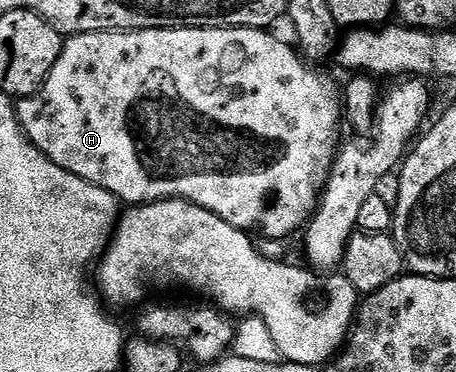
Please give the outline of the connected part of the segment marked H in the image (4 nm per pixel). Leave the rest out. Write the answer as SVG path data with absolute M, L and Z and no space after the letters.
M143 28L137 32L87 32L86 34L70 36L65 39L62 54L58 58L58 62L54 64L54 70L50 70L46 82L33 96L25 96L16 104L16 117L19 118L24 133L28 135L30 142L34 142L34 146L38 146L38 150L42 150L42 154L46 154L46 158L50 158L50 162L62 166L62 170L66 170L70 174L78 174L78 178L82 178L94 186L102 186L102 190L110 190L110 194L114 194L116 199L125 205L153 204L156 200L188 200L191 204L197 204L214 214L218 214L218 218L230 222L230 226L243 228L249 234L255 233L255 228L260 228L261 237L267 238L269 241L284 242L288 240L287 236L294 235L296 231L299 233L307 225L316 210L316 205L320 203L330 166L336 160L338 151L336 131L339 130L340 124L342 128L342 104L338 99L338 88L336 92L335 86L330 81L323 80L312 69L315 67L305 63L291 43L289 43L290 45L283 44L278 37L271 36L272 34L271 31L263 28Z

